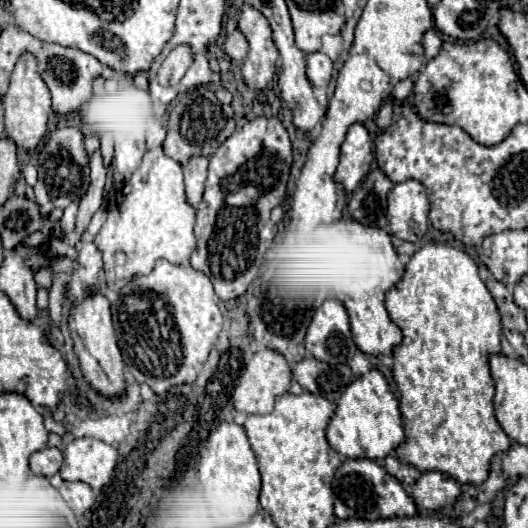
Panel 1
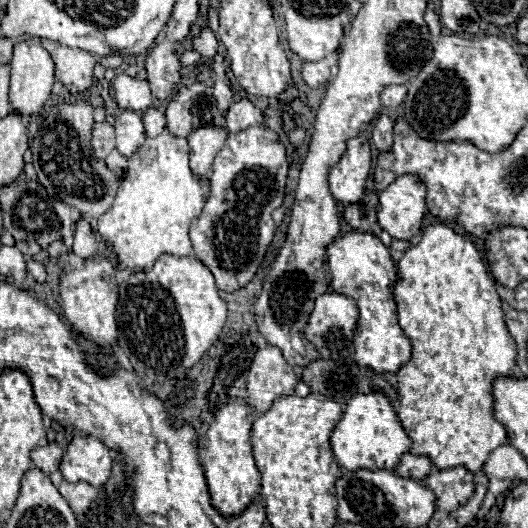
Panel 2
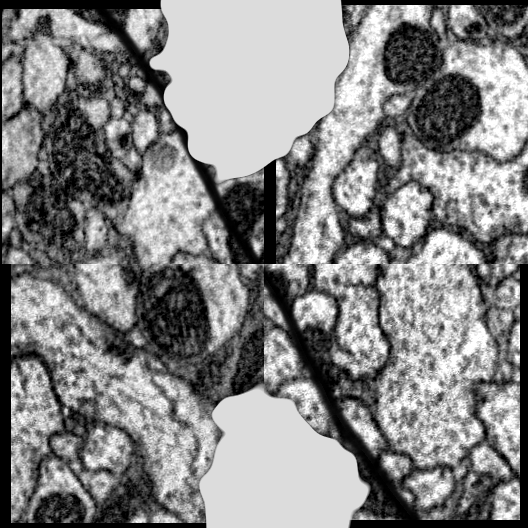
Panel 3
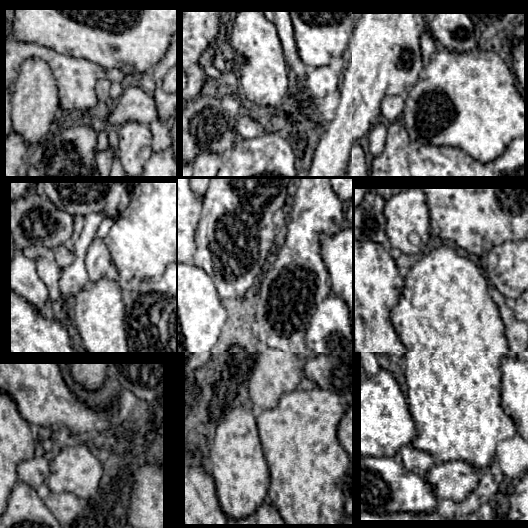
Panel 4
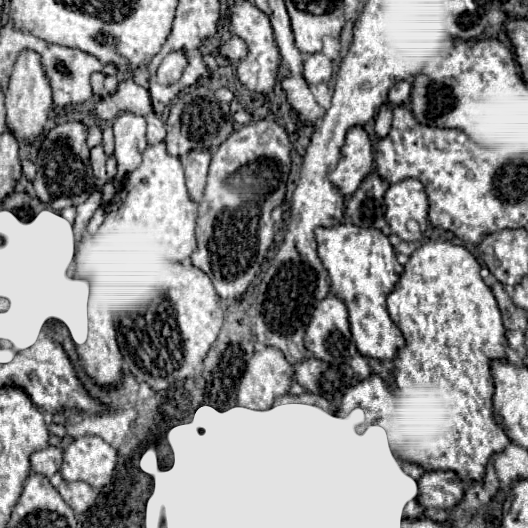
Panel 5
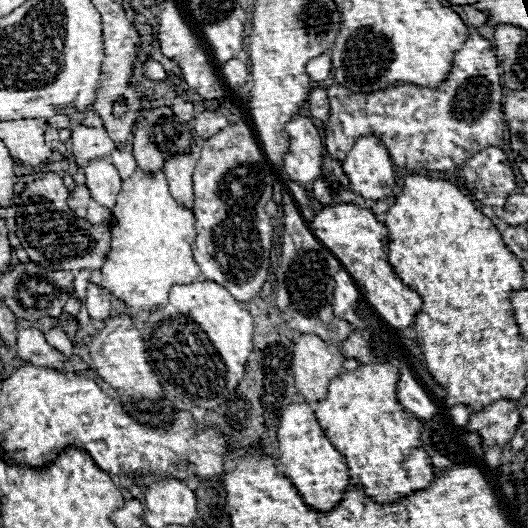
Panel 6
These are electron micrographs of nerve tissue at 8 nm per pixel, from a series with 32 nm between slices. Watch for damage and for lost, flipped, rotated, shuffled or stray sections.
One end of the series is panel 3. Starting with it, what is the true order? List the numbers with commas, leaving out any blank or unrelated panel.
3, 2, 6, 4, 5, 1

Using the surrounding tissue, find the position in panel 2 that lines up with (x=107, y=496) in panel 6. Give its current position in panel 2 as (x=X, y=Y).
(x=34, y=432)

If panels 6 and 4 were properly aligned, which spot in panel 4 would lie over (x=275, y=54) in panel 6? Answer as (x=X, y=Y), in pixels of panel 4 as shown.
(x=356, y=79)

